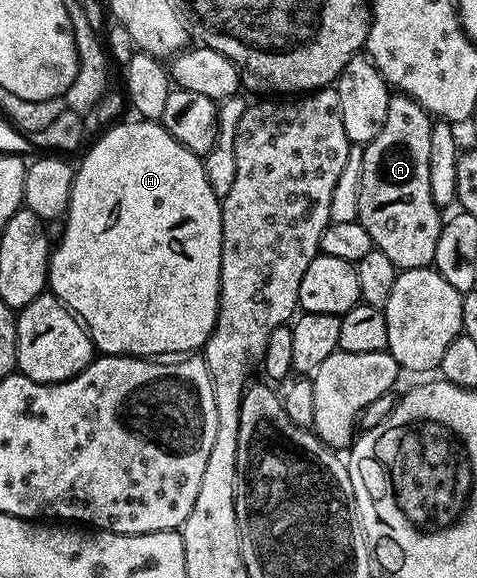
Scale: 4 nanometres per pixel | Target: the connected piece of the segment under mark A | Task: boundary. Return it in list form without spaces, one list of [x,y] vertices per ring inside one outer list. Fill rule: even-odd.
[[[391,96],[384,127],[362,149],[358,192],[358,221],[368,231],[375,249],[384,251],[399,271],[433,266],[436,239],[444,220],[428,184],[428,150],[432,118],[411,97]]]

